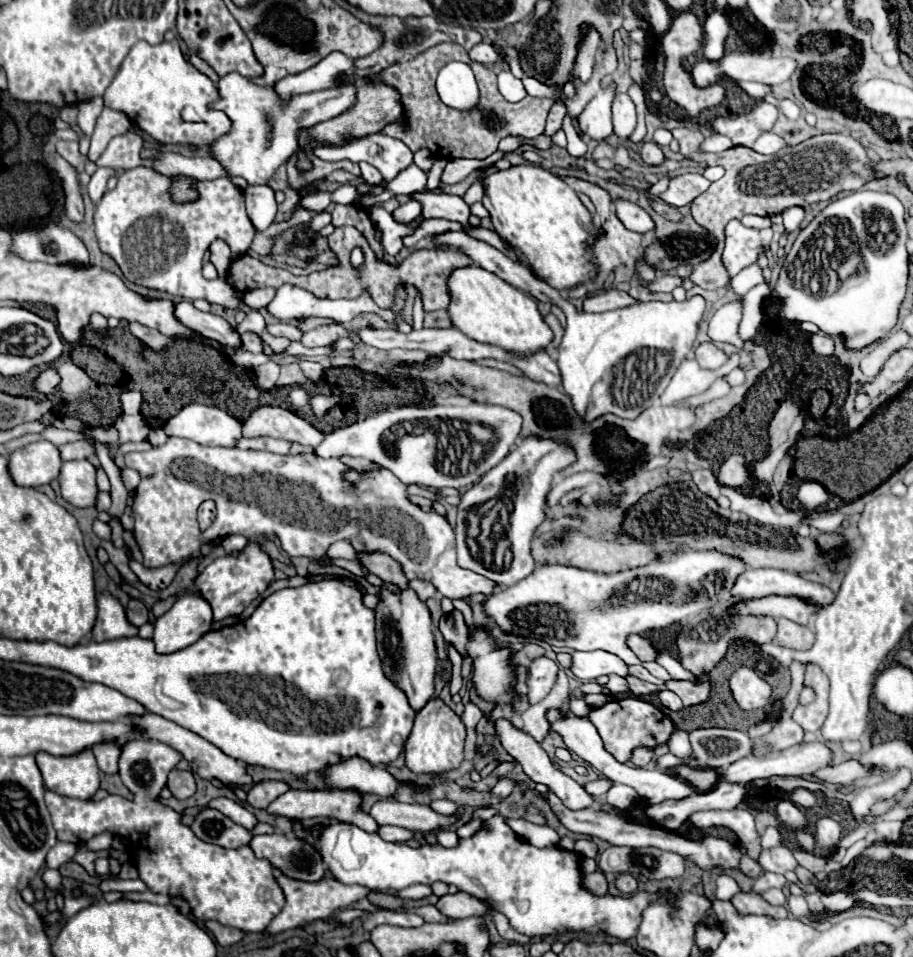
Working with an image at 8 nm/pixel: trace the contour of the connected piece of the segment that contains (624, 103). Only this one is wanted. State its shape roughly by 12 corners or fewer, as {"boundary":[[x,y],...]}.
{"boundary":[[626,93],[612,105],[613,132],[628,139],[636,129],[636,105]]}

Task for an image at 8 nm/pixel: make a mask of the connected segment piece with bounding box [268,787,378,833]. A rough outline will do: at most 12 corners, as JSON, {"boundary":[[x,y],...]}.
{"boundary":[[292,789],[268,813],[328,817],[376,833],[358,789]]}

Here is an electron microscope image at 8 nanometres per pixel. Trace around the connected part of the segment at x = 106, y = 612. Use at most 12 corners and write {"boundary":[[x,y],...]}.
{"boundary":[[108,591],[96,595],[94,641],[138,635],[122,603]]}

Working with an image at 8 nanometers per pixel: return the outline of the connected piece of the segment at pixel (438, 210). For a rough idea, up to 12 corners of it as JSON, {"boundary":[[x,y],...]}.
{"boundary":[[414,193],[422,211],[408,226],[425,219],[456,221],[466,231],[470,207],[456,195]]}

